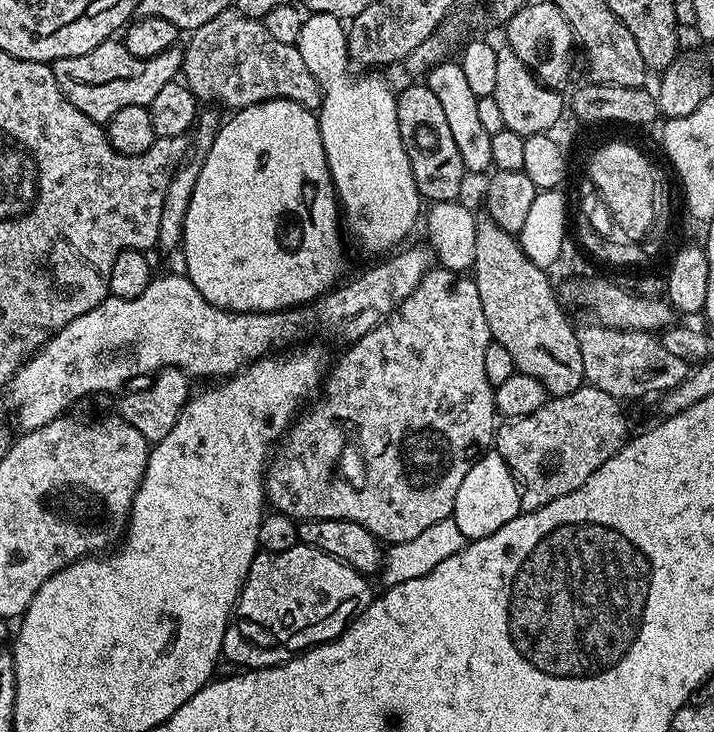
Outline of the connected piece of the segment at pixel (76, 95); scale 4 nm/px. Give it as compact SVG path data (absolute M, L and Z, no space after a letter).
M109 38L86 54L55 61L52 64L52 73L62 94L75 108L82 110L82 114L86 114L94 121L107 122L111 116L118 114L118 110L122 110L126 106L151 105L154 94L158 94L158 90L162 90L162 86L166 86L166 82L177 79L178 73L181 71L181 53L179 47L173 46L162 54L150 57L149 60L139 60L134 54L130 54L130 50L124 47L119 39Z

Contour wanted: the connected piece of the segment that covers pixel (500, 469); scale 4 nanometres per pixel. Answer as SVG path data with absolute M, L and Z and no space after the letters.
M489 450L473 462L466 478L462 478L451 519L455 520L458 530L462 530L465 541L471 542L494 534L494 530L502 530L502 526L519 516L521 511L520 488L508 464L496 451Z

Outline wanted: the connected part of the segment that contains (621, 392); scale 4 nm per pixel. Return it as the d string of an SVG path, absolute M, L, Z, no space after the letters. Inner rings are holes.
M599 322L591 323L579 325L576 328L578 350L582 350L584 379L591 387L606 390L606 394L610 394L616 400L627 402L627 400L636 400L639 396L646 395L647 392L656 392L655 394L668 392L689 375L689 361L670 354L670 350L666 350L666 346L662 346L660 339L653 333L635 332L629 328L611 328Z

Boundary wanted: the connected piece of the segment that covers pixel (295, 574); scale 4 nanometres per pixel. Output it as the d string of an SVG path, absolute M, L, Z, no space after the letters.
M299 543L281 552L257 551L228 622L223 659L240 664L236 666L244 670L274 668L309 648L335 640L343 634L353 617L363 612L374 599L374 591L364 580L367 579L349 564L343 564L338 558L308 544Z

